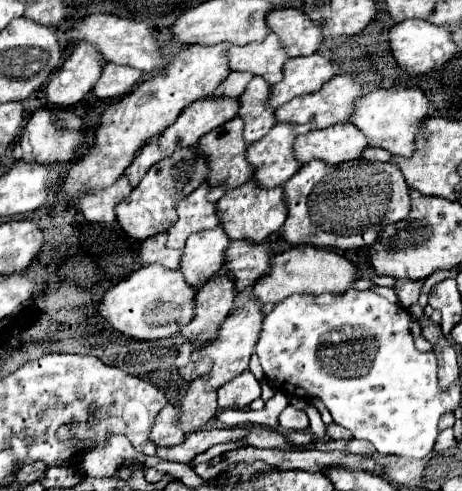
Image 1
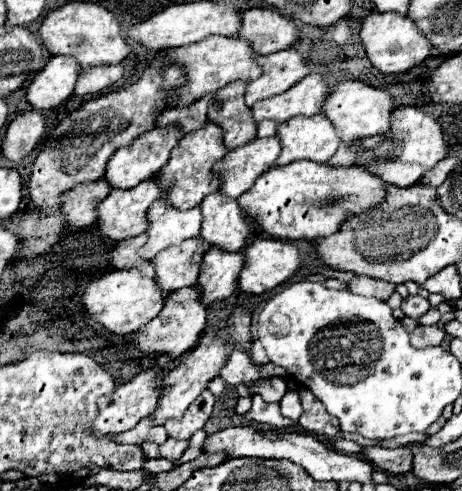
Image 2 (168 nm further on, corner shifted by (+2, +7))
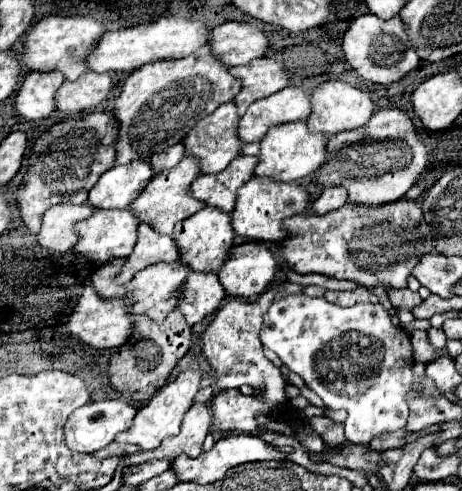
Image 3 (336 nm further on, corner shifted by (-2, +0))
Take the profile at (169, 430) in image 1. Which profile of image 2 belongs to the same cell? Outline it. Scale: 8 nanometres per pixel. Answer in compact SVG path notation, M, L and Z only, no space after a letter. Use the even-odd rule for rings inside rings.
M146 416L132 430L118 434L116 442L120 444L144 444L144 442L164 444L166 438L168 438L168 432L164 430L164 426L152 424L152 416Z

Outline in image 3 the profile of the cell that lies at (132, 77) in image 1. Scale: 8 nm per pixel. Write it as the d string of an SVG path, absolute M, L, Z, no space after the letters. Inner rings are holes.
M92 71L80 75L76 81L64 81L56 93L56 111L64 115L90 111L108 97L112 83L112 75Z

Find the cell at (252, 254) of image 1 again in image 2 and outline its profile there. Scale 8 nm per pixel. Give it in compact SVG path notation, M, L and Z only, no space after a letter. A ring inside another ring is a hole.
M212 246L202 264L198 286L204 292L204 304L228 298L238 288L238 276L244 268L242 252L224 252L222 248Z

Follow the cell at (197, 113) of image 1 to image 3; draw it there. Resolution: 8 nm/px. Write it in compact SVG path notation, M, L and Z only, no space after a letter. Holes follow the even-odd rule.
M148 161L116 165L108 169L90 189L86 203L94 209L124 209L138 197L140 189L148 185L150 177L152 167Z

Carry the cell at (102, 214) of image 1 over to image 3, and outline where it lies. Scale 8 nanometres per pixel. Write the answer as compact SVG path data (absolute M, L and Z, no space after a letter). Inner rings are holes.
M62 203L52 209L48 209L42 217L42 227L38 231L38 243L44 249L64 253L72 249L78 241L78 235L74 231L74 225L78 221L84 221L92 215L90 205L70 205Z

